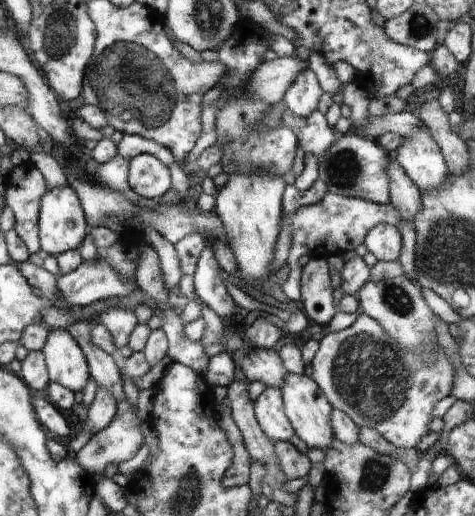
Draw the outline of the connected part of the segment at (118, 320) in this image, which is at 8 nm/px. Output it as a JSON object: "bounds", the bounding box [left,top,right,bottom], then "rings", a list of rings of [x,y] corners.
{"bounds":[100,306,138,350],"rings":[[[112,306],[100,312],[100,323],[108,330],[116,348],[119,350],[128,344],[131,332],[136,328],[138,320],[136,314],[124,306]]]}

